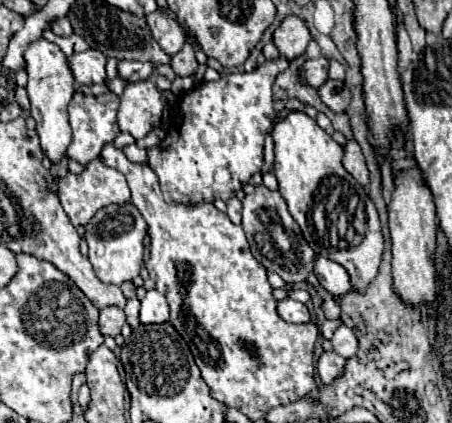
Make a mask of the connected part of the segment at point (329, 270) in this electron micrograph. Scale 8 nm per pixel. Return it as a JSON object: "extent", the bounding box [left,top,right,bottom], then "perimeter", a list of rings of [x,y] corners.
{"extent":[314,257,352,295],"perimeter":[[[316,257],[314,261],[314,275],[318,277],[320,285],[330,291],[332,295],[346,295],[352,285],[350,285],[350,277],[346,273],[346,269],[342,269],[342,265],[326,259],[326,257]]]}

